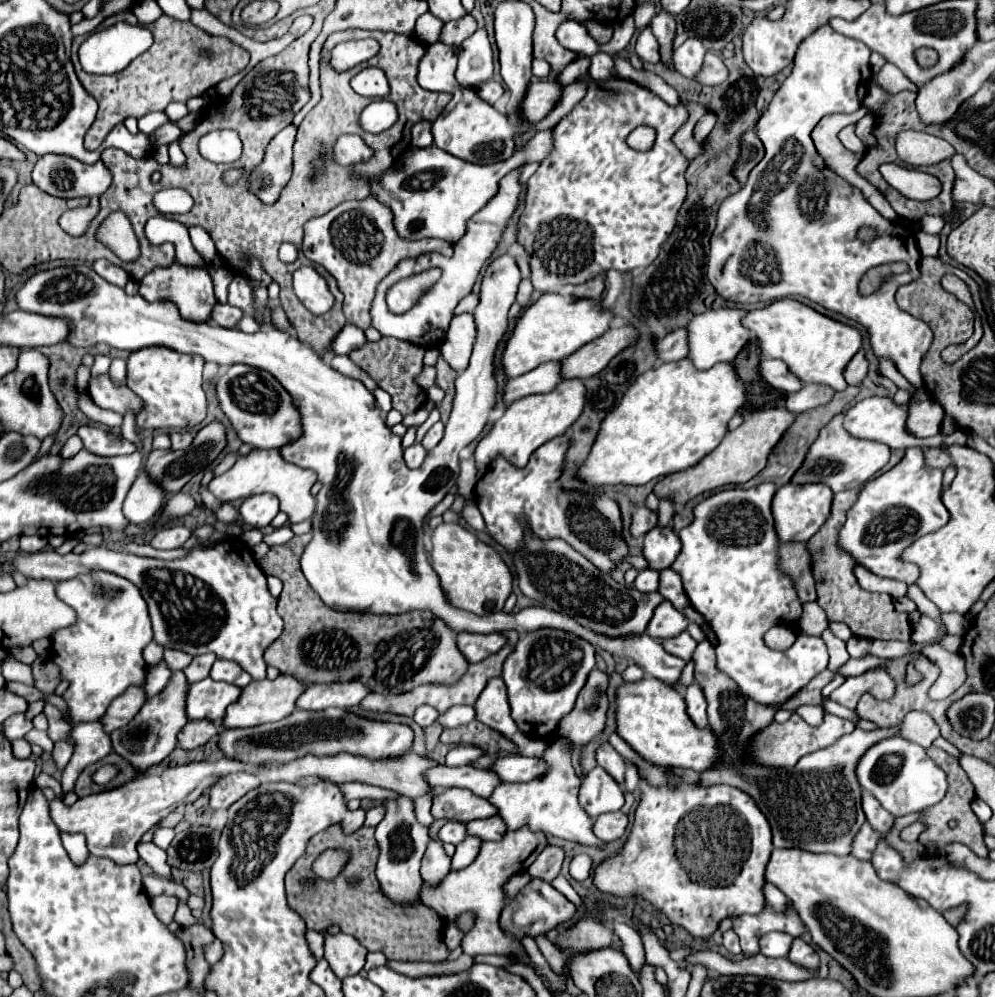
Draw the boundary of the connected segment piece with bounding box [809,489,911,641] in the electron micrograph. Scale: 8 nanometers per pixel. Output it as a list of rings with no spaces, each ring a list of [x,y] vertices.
[[[861,489],[837,493],[833,499],[831,517],[823,523],[815,537],[809,539],[809,547],[813,553],[813,577],[817,581],[817,603],[821,609],[825,609],[829,621],[841,621],[849,625],[849,629],[863,629],[863,637],[867,639],[911,641],[911,623],[907,619],[907,613],[897,613],[893,609],[891,595],[865,591],[857,583],[857,577],[853,573],[857,565],[855,559],[851,559],[851,555],[847,555],[847,551],[839,547],[839,527],[843,527],[843,519],[847,517],[851,505],[855,505],[859,491]]]

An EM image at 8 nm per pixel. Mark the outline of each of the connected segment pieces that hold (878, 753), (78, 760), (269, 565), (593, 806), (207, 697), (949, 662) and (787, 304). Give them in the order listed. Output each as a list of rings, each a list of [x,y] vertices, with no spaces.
[[[903,737],[885,739],[871,747],[857,765],[857,777],[861,787],[895,817],[929,809],[939,803],[949,789],[945,771],[927,755],[927,749]]]
[[[91,721],[91,723],[81,723],[73,729],[73,739],[75,739],[75,753],[69,761],[69,765],[63,771],[61,777],[61,789],[65,794],[73,789],[73,783],[77,775],[91,763],[103,759],[107,753],[111,753],[111,739],[109,733],[105,731],[103,723]]]
[[[311,533],[295,535],[289,543],[271,547],[269,553],[257,561],[263,573],[279,577],[283,581],[277,611],[285,621],[285,627],[279,639],[275,639],[265,651],[267,665],[277,667],[281,673],[295,675],[303,683],[331,683],[359,679],[371,691],[395,695],[411,691],[413,687],[425,683],[457,683],[465,675],[469,663],[467,659],[463,659],[463,653],[455,643],[455,631],[451,631],[441,619],[435,619],[431,611],[407,611],[403,615],[367,615],[359,611],[335,611],[333,607],[327,607],[319,599],[319,595],[311,591],[311,585],[307,583],[299,567],[299,557],[309,541]]]
[[[597,765],[583,779],[579,803],[587,815],[595,819],[607,811],[619,811],[623,807],[623,791],[619,783],[607,771],[603,771],[603,767]]]
[[[211,677],[197,681],[189,687],[187,695],[187,717],[189,719],[209,719],[221,723],[227,707],[235,703],[241,689],[231,683],[219,683]]]
[[[931,645],[925,651],[927,651],[927,657],[941,669],[941,675],[933,683],[929,695],[931,699],[945,699],[953,691],[957,691],[967,679],[963,657],[959,653],[945,651],[941,645]]]
[[[779,299],[769,303],[769,307],[755,309],[743,319],[743,325],[755,333],[763,357],[781,359],[805,383],[825,383],[835,391],[843,391],[847,387],[843,369],[863,345],[861,331],[821,315],[795,299]]]

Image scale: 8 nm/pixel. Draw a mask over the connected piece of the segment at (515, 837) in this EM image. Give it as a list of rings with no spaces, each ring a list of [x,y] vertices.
[[[521,827],[517,831],[507,831],[505,837],[501,841],[483,841],[481,851],[477,855],[477,859],[461,869],[461,871],[451,871],[443,883],[439,883],[437,889],[433,889],[431,885],[427,885],[423,881],[423,895],[421,901],[435,909],[445,921],[453,921],[457,915],[465,913],[465,911],[473,911],[477,915],[475,927],[463,937],[461,947],[463,953],[467,955],[477,955],[477,953],[499,953],[499,955],[509,955],[509,953],[517,953],[519,961],[525,965],[531,965],[525,949],[521,947],[521,943],[517,939],[509,939],[509,935],[505,935],[499,927],[499,913],[505,905],[505,895],[501,891],[501,885],[517,871],[521,871],[521,863],[525,859],[529,859],[533,853],[537,853],[541,847],[547,845],[547,839],[543,833],[533,833],[527,827]]]

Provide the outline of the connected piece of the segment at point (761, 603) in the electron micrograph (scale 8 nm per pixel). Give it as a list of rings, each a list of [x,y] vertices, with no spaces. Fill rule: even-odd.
[[[761,483],[761,485],[751,487],[751,489],[719,491],[719,493],[711,495],[709,499],[701,501],[701,503],[695,507],[695,519],[693,519],[693,523],[691,523],[689,527],[681,529],[681,533],[679,533],[679,539],[683,541],[683,549],[681,549],[681,553],[677,555],[675,563],[671,565],[671,569],[675,569],[675,571],[681,575],[681,579],[683,579],[683,587],[685,587],[685,593],[687,593],[687,597],[689,597],[689,601],[691,601],[691,607],[697,609],[697,611],[705,617],[705,621],[711,625],[713,633],[717,635],[717,641],[719,641],[719,645],[715,647],[717,667],[719,667],[721,671],[725,671],[725,673],[739,685],[739,689],[743,691],[743,695],[747,695],[747,697],[751,697],[751,699],[755,699],[755,701],[759,701],[759,703],[765,703],[765,705],[781,705],[781,703],[785,703],[791,695],[795,695],[801,687],[805,687],[815,675],[819,675],[821,671],[827,669],[827,647],[825,647],[823,639],[821,639],[821,637],[813,637],[813,635],[803,635],[803,633],[799,631],[799,615],[803,613],[801,601],[799,601],[799,597],[795,595],[795,585],[791,585],[791,579],[787,579],[787,575],[783,575],[783,573],[779,571],[779,567],[775,567],[775,559],[779,559],[779,537],[777,537],[777,533],[775,533],[775,519],[773,519],[773,515],[771,515],[771,499],[773,499],[775,491],[777,491],[777,487],[775,487],[773,483]],[[773,625],[789,625],[789,627],[793,627],[795,633],[797,633],[795,645],[789,647],[787,651],[773,651],[773,649],[769,649],[769,647],[763,643],[763,635],[765,635],[765,631],[769,631]]]

